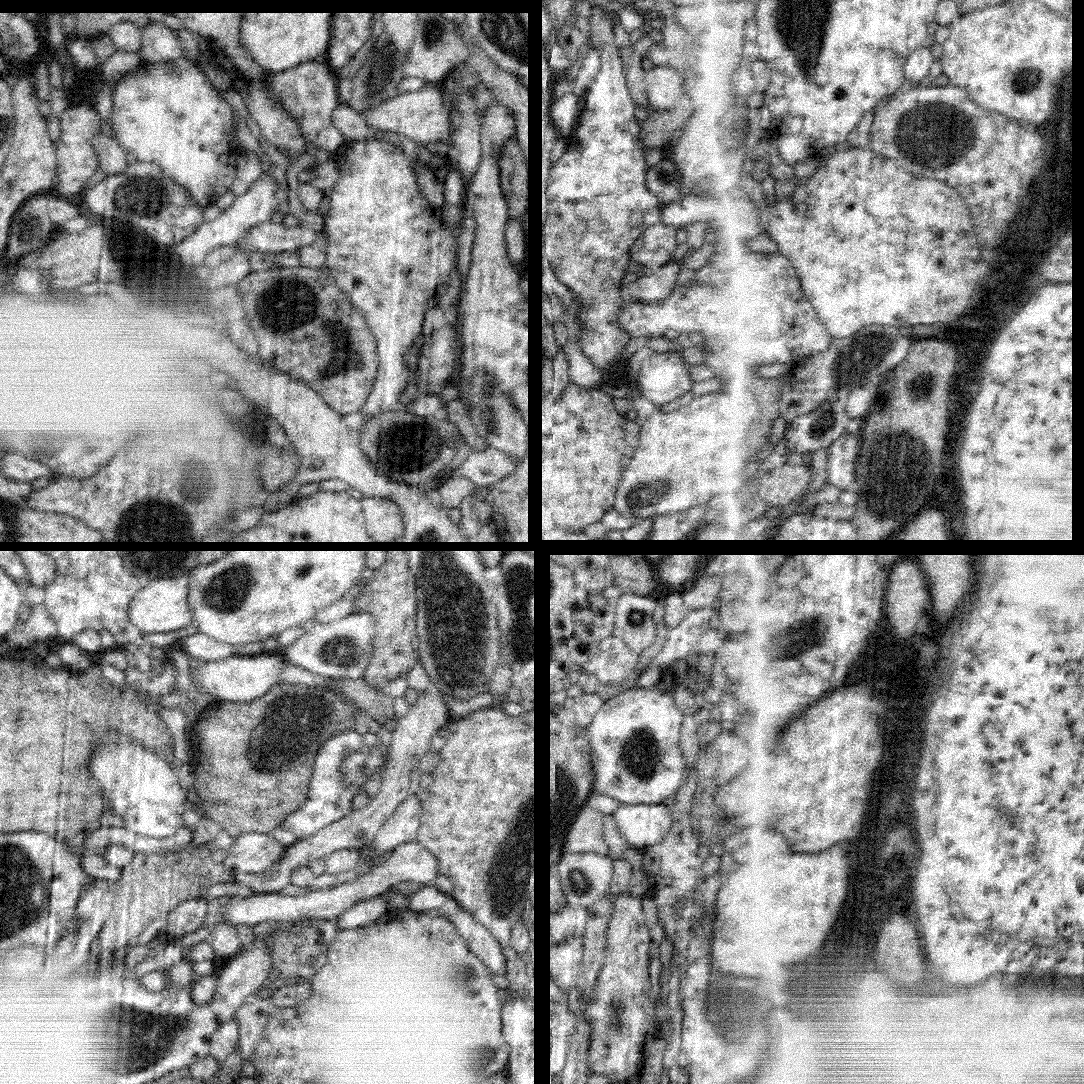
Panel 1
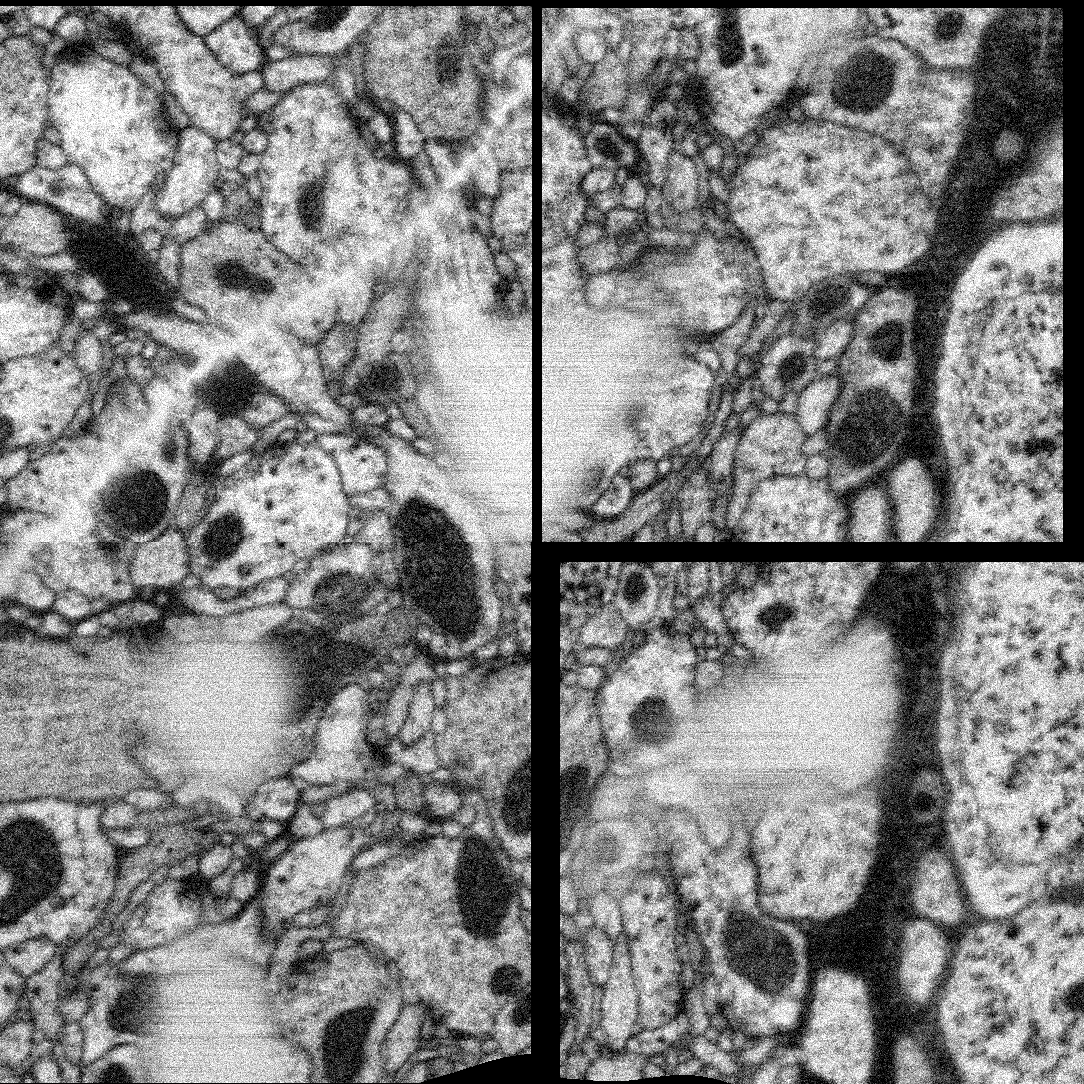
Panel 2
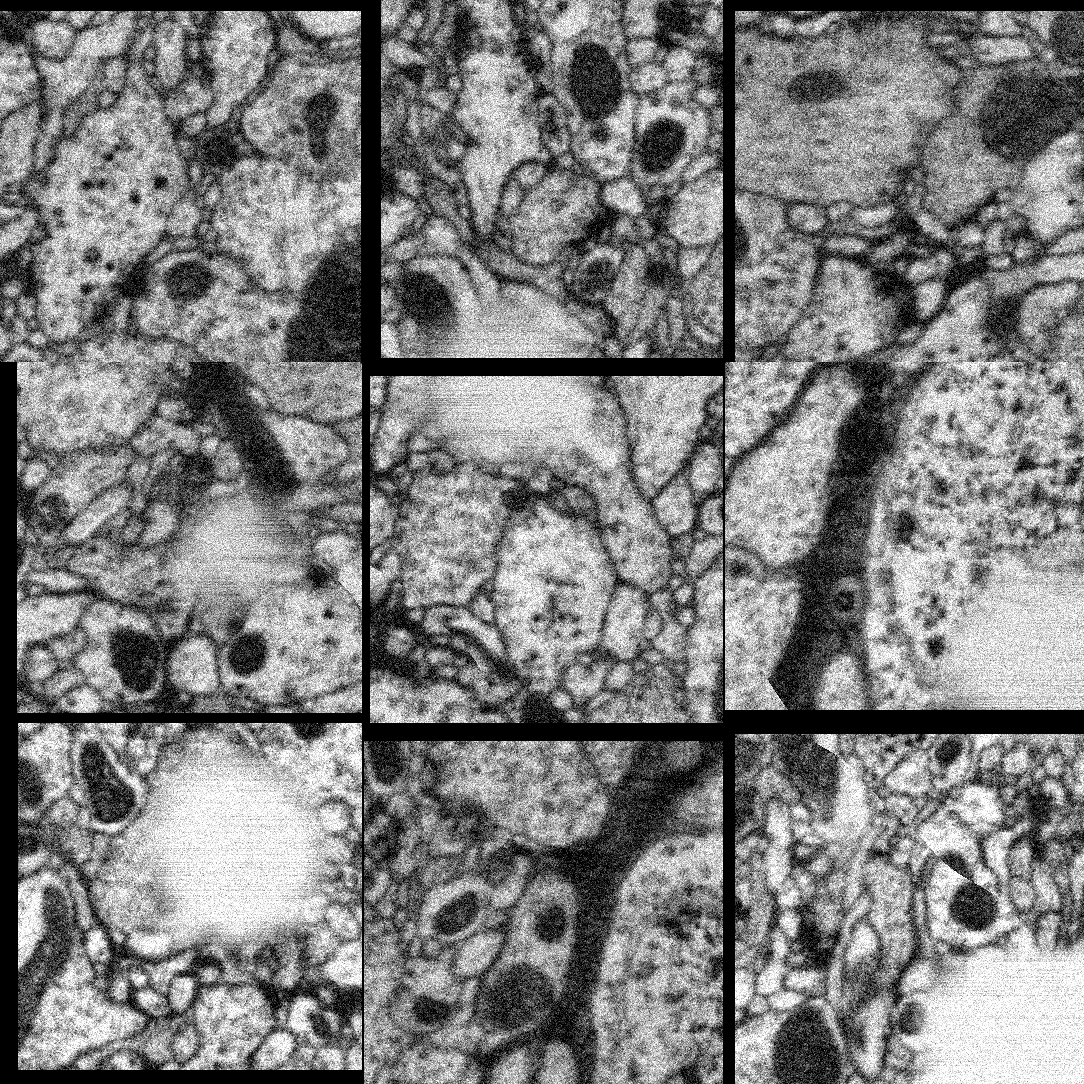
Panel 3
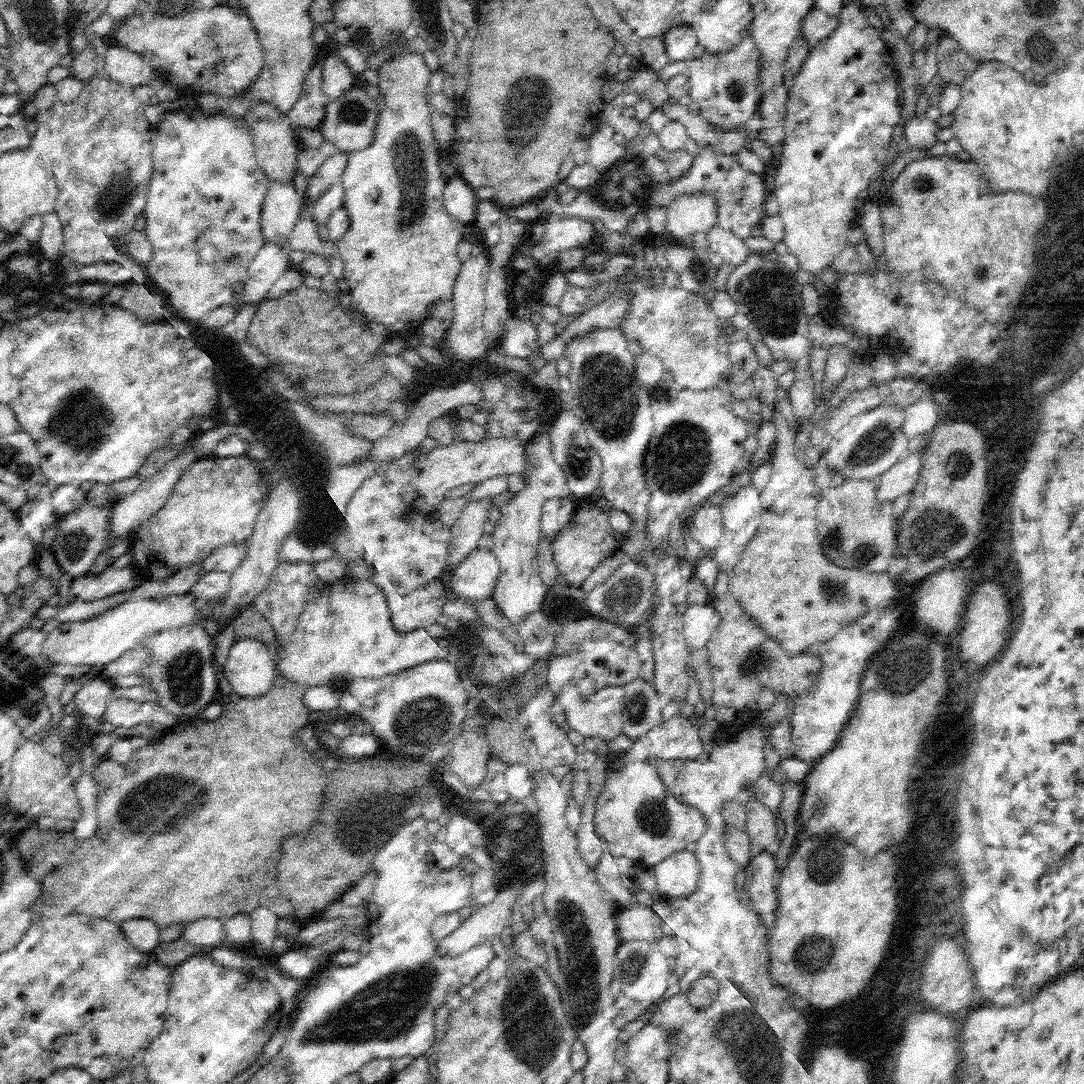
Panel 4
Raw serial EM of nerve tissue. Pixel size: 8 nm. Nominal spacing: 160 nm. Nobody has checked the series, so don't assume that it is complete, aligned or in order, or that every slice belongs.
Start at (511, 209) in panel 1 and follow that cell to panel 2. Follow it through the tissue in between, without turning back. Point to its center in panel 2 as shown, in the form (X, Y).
(415, 57)

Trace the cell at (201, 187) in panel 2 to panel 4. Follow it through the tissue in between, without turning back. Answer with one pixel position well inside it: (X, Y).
(280, 213)

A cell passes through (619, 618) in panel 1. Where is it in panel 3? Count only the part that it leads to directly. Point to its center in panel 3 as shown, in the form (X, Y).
(950, 756)

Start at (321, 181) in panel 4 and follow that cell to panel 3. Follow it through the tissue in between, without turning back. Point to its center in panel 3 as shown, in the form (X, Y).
(704, 551)

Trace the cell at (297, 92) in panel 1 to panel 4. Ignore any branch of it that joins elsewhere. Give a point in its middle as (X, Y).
(310, 111)

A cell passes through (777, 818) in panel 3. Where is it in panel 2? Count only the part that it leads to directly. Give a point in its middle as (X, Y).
(419, 723)

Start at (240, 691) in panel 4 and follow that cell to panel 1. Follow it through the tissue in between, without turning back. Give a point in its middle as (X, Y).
(159, 607)

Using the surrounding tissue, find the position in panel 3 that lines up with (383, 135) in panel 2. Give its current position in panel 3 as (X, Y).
(93, 953)

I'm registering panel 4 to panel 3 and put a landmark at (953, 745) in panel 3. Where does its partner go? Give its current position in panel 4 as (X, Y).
(643, 680)

